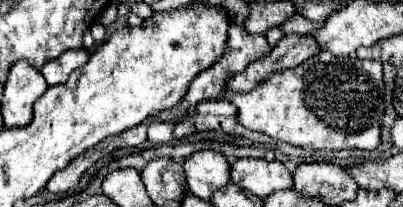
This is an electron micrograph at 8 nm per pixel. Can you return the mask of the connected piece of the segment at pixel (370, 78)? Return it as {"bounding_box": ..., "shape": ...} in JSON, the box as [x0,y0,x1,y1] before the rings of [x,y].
{"bounding_box":[225,50,383,150],"shape":[[[329,50],[295,68],[273,72],[249,92],[225,90],[227,102],[237,106],[237,120],[249,130],[319,150],[361,148],[375,150],[381,142],[383,68],[379,60],[339,58]]]}

